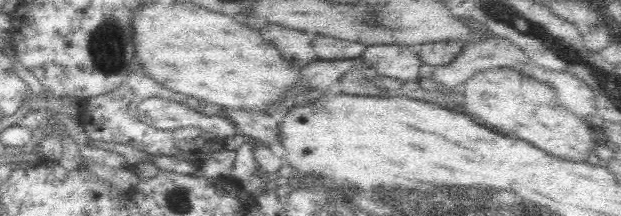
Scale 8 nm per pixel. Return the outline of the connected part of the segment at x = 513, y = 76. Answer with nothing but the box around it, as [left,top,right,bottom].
[459,67,600,162]

